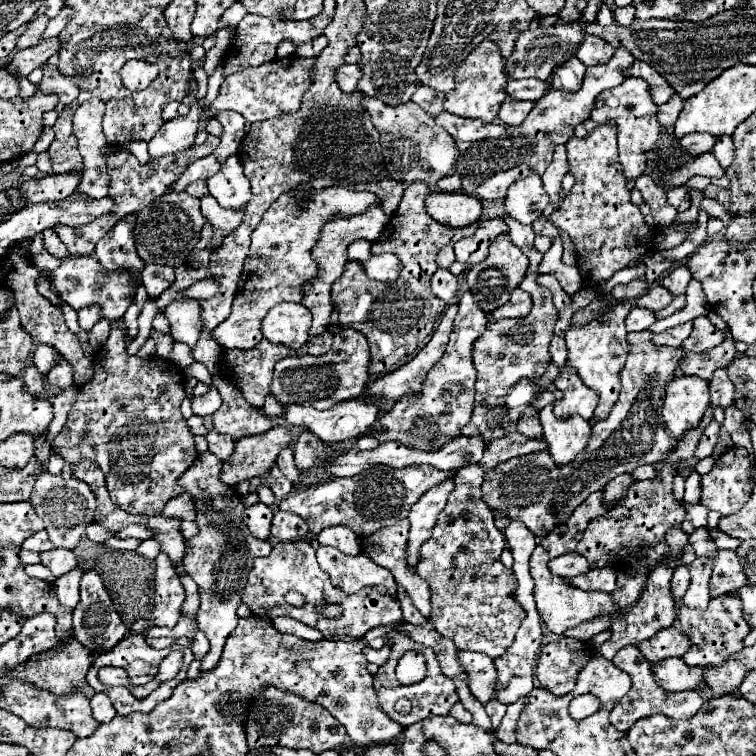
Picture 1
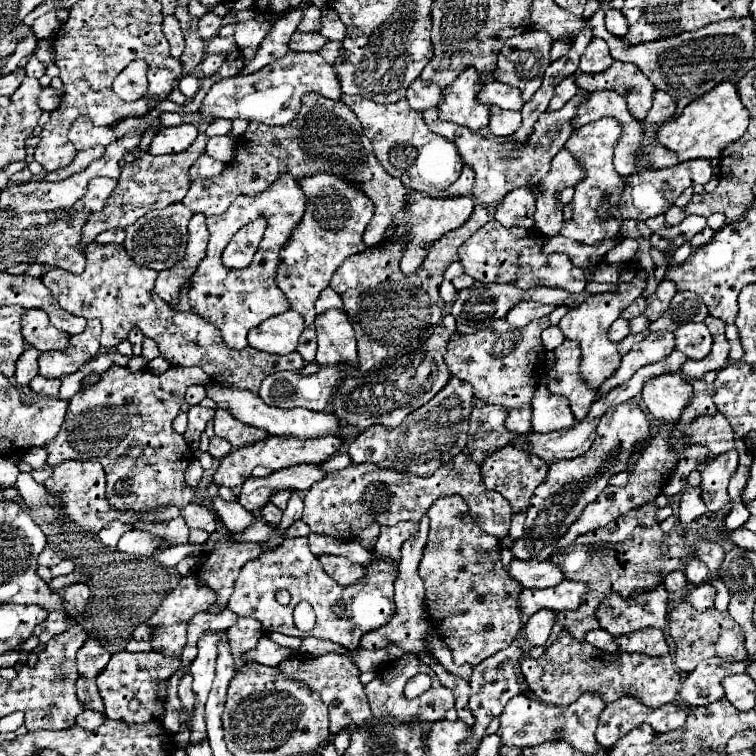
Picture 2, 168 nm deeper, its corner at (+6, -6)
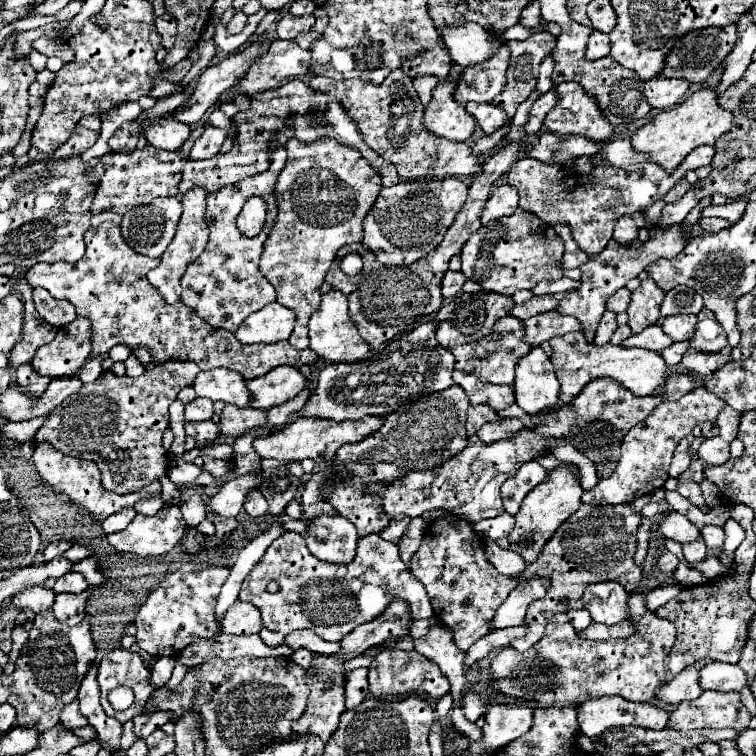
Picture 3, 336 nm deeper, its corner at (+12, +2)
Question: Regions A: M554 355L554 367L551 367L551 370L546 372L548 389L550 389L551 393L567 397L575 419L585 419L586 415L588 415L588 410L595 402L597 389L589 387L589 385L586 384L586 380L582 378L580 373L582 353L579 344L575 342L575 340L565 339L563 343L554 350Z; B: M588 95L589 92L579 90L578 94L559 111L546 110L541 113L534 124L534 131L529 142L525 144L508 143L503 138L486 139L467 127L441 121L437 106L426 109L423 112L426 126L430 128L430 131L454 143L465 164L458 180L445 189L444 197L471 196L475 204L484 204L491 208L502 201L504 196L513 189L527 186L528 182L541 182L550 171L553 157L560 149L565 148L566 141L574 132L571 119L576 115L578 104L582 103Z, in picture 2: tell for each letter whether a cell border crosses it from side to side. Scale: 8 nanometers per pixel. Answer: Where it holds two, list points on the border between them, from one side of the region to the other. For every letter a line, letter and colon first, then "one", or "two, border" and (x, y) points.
A: one
B: two, border (465, 166), (471, 166), (475, 174), (470, 192), (471, 195)

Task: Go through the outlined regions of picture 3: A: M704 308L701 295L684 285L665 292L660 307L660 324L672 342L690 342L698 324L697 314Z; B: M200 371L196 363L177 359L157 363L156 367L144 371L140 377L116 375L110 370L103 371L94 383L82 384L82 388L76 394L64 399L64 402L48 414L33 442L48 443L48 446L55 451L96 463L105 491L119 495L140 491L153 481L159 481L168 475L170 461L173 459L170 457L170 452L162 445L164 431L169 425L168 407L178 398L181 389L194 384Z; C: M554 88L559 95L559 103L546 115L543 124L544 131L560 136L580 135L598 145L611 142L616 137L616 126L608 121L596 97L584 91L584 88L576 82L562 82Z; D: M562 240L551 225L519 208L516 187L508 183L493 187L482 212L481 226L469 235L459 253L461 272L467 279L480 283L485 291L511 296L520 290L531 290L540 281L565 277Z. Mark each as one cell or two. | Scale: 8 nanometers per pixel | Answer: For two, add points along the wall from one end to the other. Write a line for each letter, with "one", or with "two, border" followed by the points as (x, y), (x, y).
A: two, border (696, 315), (692, 313), (673, 314), (660, 321)
B: one
C: one
D: two, border (518, 209), (507, 216), (492, 219), (481, 225)

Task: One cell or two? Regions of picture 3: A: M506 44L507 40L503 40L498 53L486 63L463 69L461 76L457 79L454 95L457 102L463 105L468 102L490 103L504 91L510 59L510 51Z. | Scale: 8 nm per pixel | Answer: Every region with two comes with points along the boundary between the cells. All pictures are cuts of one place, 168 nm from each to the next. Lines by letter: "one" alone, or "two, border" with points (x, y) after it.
A: one

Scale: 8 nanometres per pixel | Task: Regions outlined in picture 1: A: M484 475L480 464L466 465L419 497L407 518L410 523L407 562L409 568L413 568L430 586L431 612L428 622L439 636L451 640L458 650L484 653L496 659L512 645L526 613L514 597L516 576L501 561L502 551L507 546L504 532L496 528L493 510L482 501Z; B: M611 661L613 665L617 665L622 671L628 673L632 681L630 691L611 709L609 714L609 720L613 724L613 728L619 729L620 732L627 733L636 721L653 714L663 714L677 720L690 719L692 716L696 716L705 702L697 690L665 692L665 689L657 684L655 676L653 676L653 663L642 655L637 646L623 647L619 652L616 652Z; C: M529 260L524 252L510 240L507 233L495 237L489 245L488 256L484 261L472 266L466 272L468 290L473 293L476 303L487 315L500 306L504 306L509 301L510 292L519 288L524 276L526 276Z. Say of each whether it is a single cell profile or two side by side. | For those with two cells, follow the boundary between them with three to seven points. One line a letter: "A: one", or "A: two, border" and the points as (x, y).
A: two, border (453, 476), (454, 486), (436, 517), (431, 534), (419, 547), (418, 560), (414, 568)
B: one
C: one

